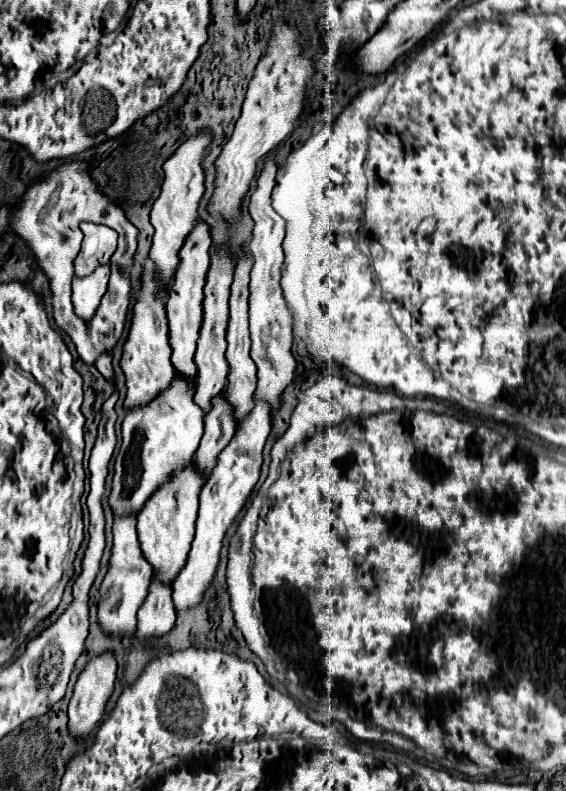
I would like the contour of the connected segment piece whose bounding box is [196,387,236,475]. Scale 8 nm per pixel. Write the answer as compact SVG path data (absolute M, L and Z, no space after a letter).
M226 387L222 391L222 395L218 395L212 401L212 411L206 415L206 433L200 441L200 447L196 451L198 455L198 463L202 469L202 473L210 473L214 463L216 463L216 453L220 453L220 447L228 445L228 439L232 439L234 431L236 431L236 417L234 417L234 407L226 401Z

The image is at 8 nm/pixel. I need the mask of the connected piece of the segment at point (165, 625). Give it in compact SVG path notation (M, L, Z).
M150 583L148 597L138 611L136 635L140 639L164 635L174 627L174 621L176 609L172 603L172 587L164 587L164 583Z

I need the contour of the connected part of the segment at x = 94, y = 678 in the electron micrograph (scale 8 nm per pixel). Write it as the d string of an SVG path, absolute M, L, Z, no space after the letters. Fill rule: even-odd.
M106 651L106 653L100 653L96 657L92 657L88 661L88 665L84 667L84 671L80 673L76 685L74 685L74 695L70 699L70 705L68 705L68 717L70 717L70 723L68 723L68 729L70 729L70 735L78 737L78 735L88 735L96 725L98 721L102 719L102 713L104 713L104 707L106 707L106 701L108 697L112 695L112 689L114 689L114 679L116 679L116 657L112 651Z

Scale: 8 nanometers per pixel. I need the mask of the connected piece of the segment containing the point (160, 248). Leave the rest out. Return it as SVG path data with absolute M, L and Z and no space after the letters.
M204 127L196 135L186 139L162 167L164 169L162 193L154 201L152 213L150 213L150 221L156 229L152 249L150 249L150 259L154 261L154 267L158 269L158 275L166 285L170 285L174 271L178 267L178 261L180 261L178 251L184 245L186 235L194 229L196 219L198 219L196 209L198 209L198 203L206 191L206 187L204 187L206 171L202 167L202 161L204 161L204 155L208 153L210 145L212 145L212 131L208 131L208 127Z

